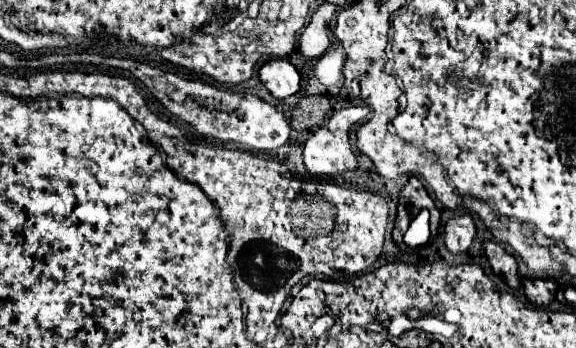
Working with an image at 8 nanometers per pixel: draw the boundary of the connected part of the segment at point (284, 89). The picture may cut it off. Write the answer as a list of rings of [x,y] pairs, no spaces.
[[[270,59],[260,69],[260,81],[278,99],[286,99],[300,89],[300,73],[288,59]]]

